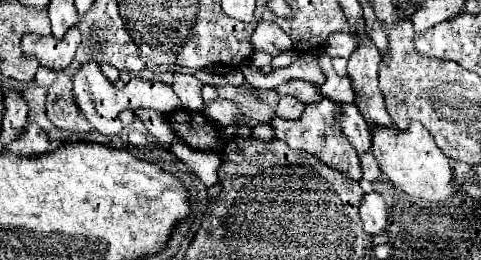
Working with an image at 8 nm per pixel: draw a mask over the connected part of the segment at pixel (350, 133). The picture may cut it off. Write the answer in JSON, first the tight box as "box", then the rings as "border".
{"box":[335,102,371,152],"border":[[[341,102],[335,114],[337,124],[341,126],[343,134],[349,138],[357,152],[367,152],[371,148],[371,132],[365,118],[359,114],[355,102]]]}

